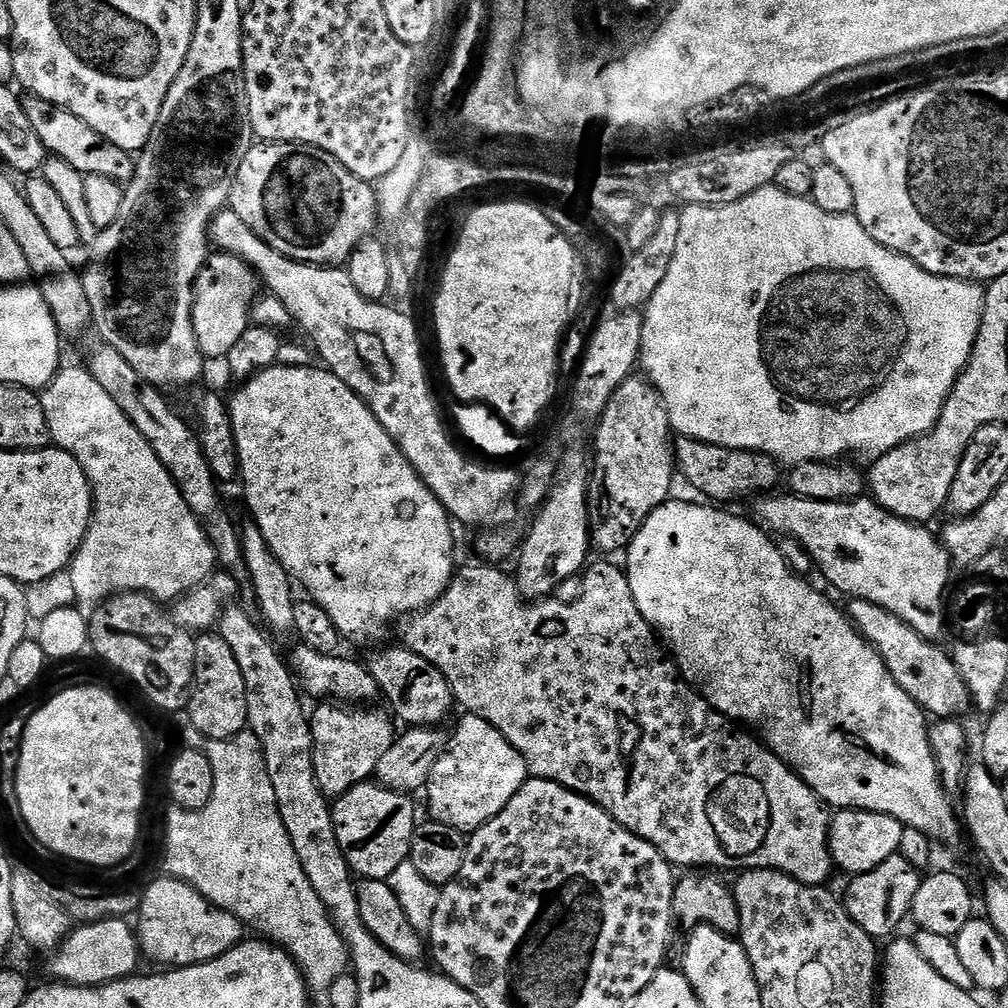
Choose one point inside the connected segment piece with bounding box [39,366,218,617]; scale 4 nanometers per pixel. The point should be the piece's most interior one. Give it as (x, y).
(143, 538)

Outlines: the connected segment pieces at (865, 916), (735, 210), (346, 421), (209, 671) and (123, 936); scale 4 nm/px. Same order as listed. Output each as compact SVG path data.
M898 854L891 856L886 858L886 862L882 862L882 866L874 866L874 870L849 879L848 889L842 892L844 909L850 914L850 918L854 918L854 922L858 922L858 926L862 926L862 930L866 930L866 934L874 938L888 935L891 937L891 932L903 920L909 919L914 894L918 894L921 879L921 873L914 866L910 866L906 858Z
M775 186L763 188L738 202L730 202L729 204L689 204L680 212L680 221L682 222L682 230L678 234L678 246L674 249L674 262L670 262L670 270L666 274L666 278L662 278L662 286L658 286L658 290L654 290L654 294L649 298L642 312L644 325L642 326L639 363L643 375L656 387L662 402L668 407L668 417L672 423L673 433L690 440L701 440L723 448L763 452L765 456L772 457L781 465L795 466L812 461L836 462L839 456L844 456L847 452L869 452L869 457L875 458L902 446L908 440L926 436L931 432L942 414L942 406L946 406L950 390L956 385L957 378L968 364L972 347L978 338L980 319L984 313L985 294L985 289L979 283L930 274L926 270L922 270L922 266L918 266L910 258L874 242L874 238L870 238L870 234L866 234L866 230L862 230L862 222L858 222L855 215L826 214L826 210L818 210L818 206L811 198L786 194Z
M273 366L265 368L263 372L259 372L257 376L252 376L249 380L243 381L239 385L240 388L233 394L232 400L228 404L228 413L230 414L230 422L234 426L234 442L238 450L238 458L240 459L240 480L244 484L244 500L248 503L248 508L252 511L251 519L258 526L258 530L262 530L262 538L266 538L266 542L270 546L270 550L278 558L278 562L282 562L282 566L286 569L289 576L297 585L300 584L305 588L307 595L318 605L322 606L322 610L326 610L326 614L330 614L330 618L334 618L334 626L338 626L338 630L344 636L345 641L352 642L357 640L358 643L364 644L367 640L380 640L384 636L384 631L388 628L391 620L399 621L401 618L407 618L414 612L422 612L425 608L430 607L440 595L447 590L449 582L454 575L454 567L452 568L452 551L455 550L456 544L452 541L452 527L454 521L448 512L442 506L442 502L438 502L438 498L426 486L426 482L422 482L422 478L414 470L414 466L402 454L402 450L394 442L394 438L390 438L390 434L386 434L386 430L382 426L382 422L378 422L378 418L374 418L374 414L370 410L370 406L366 406L366 402L358 394L354 394L354 390L350 390L350 386L346 386L346 382L342 382L342 378L338 378L332 372L323 366L313 366L310 368L281 368Z
M200 634L195 637L196 649L194 650L194 662L196 663L196 673L192 679L192 691L188 697L186 715L189 716L191 727L196 728L208 740L229 740L238 733L248 728L248 707L246 706L246 681L242 679L242 670L238 666L238 658L234 658L234 650L230 650L230 645L218 634Z
M124 918L115 920L97 920L94 924L85 924L69 931L68 939L56 949L52 960L52 972L57 981L65 984L75 984L77 986L95 986L98 984L109 984L115 980L125 980L126 977L133 975L136 968L142 961L140 942L137 933L128 925L129 921Z

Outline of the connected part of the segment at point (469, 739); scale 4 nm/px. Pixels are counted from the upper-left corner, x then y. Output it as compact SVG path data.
M461 715L460 726L456 733L444 745L444 753L434 762L434 770L430 770L430 778L426 785L428 792L428 812L433 821L446 826L454 826L454 830L471 834L477 832L483 824L490 822L518 794L522 785L527 784L530 773L522 754L506 742L506 738L490 722L477 716Z

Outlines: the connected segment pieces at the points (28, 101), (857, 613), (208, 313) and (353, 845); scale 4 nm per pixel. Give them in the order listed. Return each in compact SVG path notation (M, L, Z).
M31 94L23 97L22 103L26 110L26 118L30 118L30 126L38 133L38 138L42 138L42 146L45 153L62 158L62 162L70 162L74 170L78 170L85 176L101 176L127 182L131 180L136 172L136 160L133 153L122 150L122 146L114 146L102 134L98 134L82 118L70 114L62 106L54 106L42 98Z
M857 599L849 604L852 605L846 608L848 619L880 655L882 662L886 662L894 682L914 698L918 707L932 718L963 717L963 712L970 708L968 687L951 655L947 651L944 653L939 643L922 638L913 628L906 626L902 618L890 614L890 610L882 606Z
M217 251L215 254L209 255L208 259L204 261L204 269L198 274L196 279L196 288L192 291L192 321L194 322L194 338L198 338L198 346L200 353L204 355L209 361L220 360L223 361L230 354L230 349L238 343L238 338L242 338L242 334L250 326L250 317L252 314L252 305L257 299L258 291L256 292L256 284L258 288L258 277L252 268L245 260L240 260L236 256L231 256L229 252Z
M375 782L354 786L331 805L332 821L342 846L342 854L357 877L391 881L395 872L412 855L412 835L416 833L416 804L411 795L391 792Z

